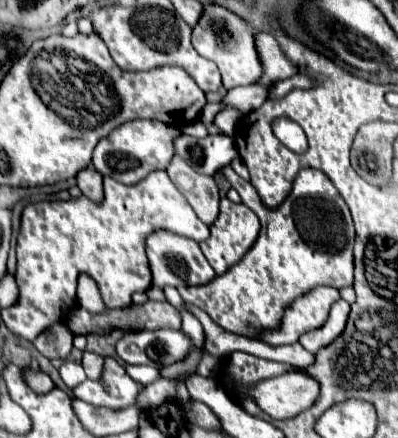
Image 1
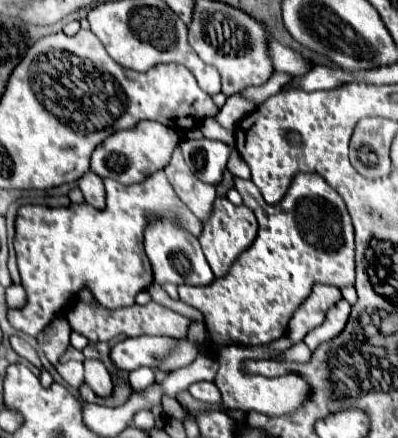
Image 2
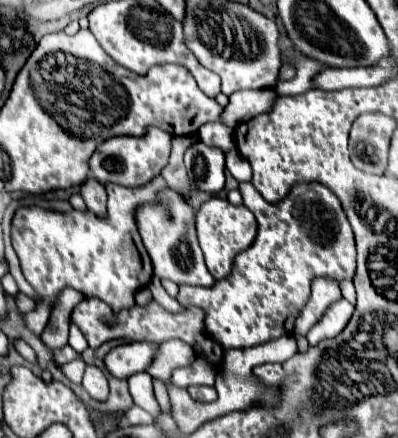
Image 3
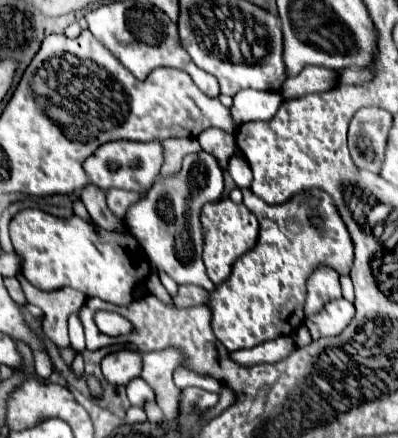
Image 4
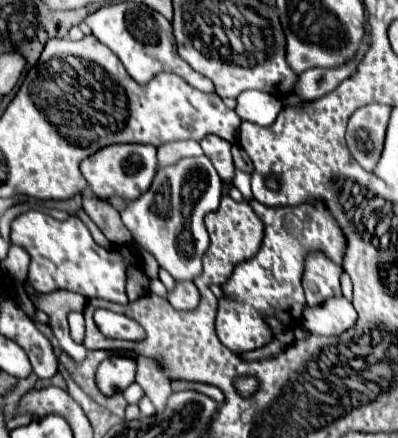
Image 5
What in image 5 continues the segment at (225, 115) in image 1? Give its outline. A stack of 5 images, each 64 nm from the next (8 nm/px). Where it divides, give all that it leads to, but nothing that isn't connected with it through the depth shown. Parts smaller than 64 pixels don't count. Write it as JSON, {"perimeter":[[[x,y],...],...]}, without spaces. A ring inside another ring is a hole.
{"perimeter":[[[248,90],[238,96],[236,114],[248,122],[270,126],[280,110],[282,110],[282,102],[276,96],[268,96],[266,92]]]}

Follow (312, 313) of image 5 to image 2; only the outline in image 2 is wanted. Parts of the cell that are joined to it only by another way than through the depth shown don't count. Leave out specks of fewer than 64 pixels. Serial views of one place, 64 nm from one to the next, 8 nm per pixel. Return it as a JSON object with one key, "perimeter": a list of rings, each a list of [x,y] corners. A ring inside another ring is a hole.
{"perimeter":[[[340,300],[336,302],[328,312],[326,312],[326,320],[316,326],[314,330],[310,330],[304,338],[304,342],[308,344],[310,350],[314,350],[318,344],[326,342],[326,340],[332,340],[334,336],[338,336],[344,326],[346,326],[346,320],[350,316],[350,304],[346,300]]]}

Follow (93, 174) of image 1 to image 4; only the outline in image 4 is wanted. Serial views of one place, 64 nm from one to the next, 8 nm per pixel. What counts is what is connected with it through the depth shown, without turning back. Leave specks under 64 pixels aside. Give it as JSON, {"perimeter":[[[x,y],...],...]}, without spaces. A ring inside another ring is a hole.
{"perimeter":[[[86,186],[82,190],[82,202],[90,214],[90,218],[102,228],[102,230],[108,230],[108,232],[122,232],[124,226],[120,220],[116,220],[116,216],[110,212],[108,204],[106,204],[106,192],[102,192],[100,188],[96,186]]]}

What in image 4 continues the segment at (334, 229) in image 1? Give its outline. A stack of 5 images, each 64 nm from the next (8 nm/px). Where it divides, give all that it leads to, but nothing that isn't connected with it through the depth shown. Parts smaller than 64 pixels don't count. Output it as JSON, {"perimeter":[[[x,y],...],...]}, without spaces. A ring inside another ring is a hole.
{"perimeter":[[[316,188],[314,192],[298,194],[280,206],[266,204],[264,200],[254,196],[250,190],[242,190],[242,194],[244,194],[244,204],[248,206],[250,212],[256,214],[256,218],[260,222],[260,236],[258,236],[256,248],[236,260],[226,286],[222,282],[216,286],[214,292],[206,292],[200,286],[184,284],[184,286],[178,286],[178,294],[172,298],[176,308],[208,304],[212,308],[212,316],[214,316],[212,318],[214,334],[230,352],[254,348],[254,346],[274,340],[278,336],[294,334],[300,328],[300,324],[304,322],[306,280],[308,280],[310,272],[318,264],[324,264],[324,266],[334,268],[338,274],[348,274],[348,270],[352,266],[352,254],[354,254],[350,234],[344,228],[344,222],[336,210],[332,198],[328,194],[324,194],[322,190]]]}

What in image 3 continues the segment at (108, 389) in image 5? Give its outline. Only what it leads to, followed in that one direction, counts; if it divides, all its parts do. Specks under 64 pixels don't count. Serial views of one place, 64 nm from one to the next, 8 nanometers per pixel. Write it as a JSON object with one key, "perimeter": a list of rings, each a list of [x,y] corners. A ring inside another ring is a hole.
{"perimeter":[[[134,342],[134,344],[122,344],[112,348],[104,356],[106,370],[114,378],[130,378],[132,374],[144,372],[148,364],[154,360],[158,346],[156,344],[146,344],[146,342]]]}

